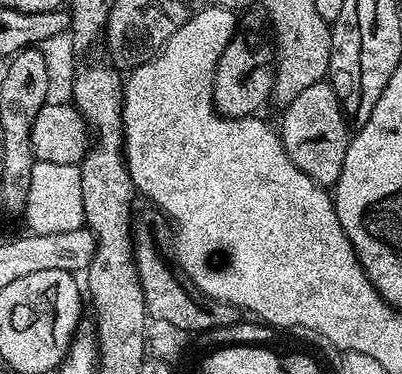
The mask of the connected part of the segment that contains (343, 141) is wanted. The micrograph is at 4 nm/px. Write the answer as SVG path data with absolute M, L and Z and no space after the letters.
M329 80L312 83L312 87L300 91L300 95L292 99L292 103L284 106L281 113L282 148L290 156L290 161L300 167L300 171L304 171L304 175L311 177L317 185L333 187L340 179L344 155L348 151L352 136L334 86Z

